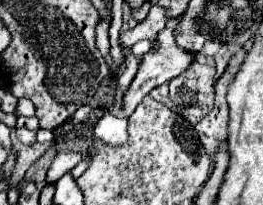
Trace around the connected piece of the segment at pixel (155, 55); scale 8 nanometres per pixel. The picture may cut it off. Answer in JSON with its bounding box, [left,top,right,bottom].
[123,26,191,118]

